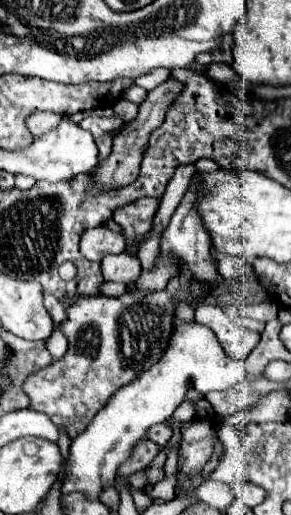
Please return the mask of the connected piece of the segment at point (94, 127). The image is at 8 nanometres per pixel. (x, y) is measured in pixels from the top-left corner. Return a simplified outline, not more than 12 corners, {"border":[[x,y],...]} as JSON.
{"border":[[87,117],[79,127],[99,143],[99,161],[111,155],[111,133],[124,121],[113,117]]}

